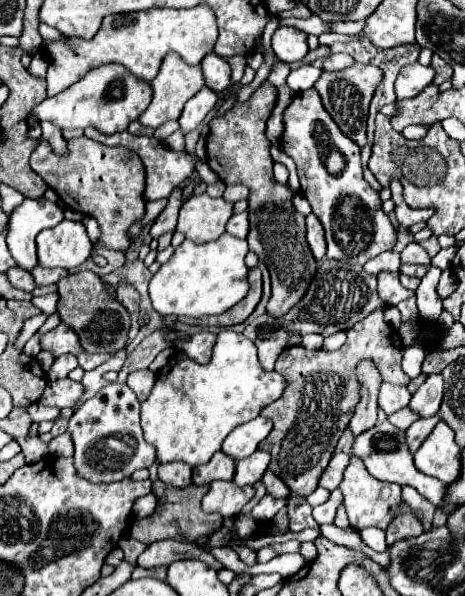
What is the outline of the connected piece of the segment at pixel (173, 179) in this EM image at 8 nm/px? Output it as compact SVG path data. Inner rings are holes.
M85 130L85 136L91 140L97 140L101 144L109 144L109 146L125 146L129 150L133 150L145 164L147 170L147 186L145 186L145 200L157 200L157 198L167 198L175 188L179 188L187 178L191 178L195 174L195 164L203 162L197 154L187 154L187 152L173 152L169 150L165 144L161 144L157 138L153 136L133 136L127 130L119 132L119 134L111 134L105 136L99 130Z

